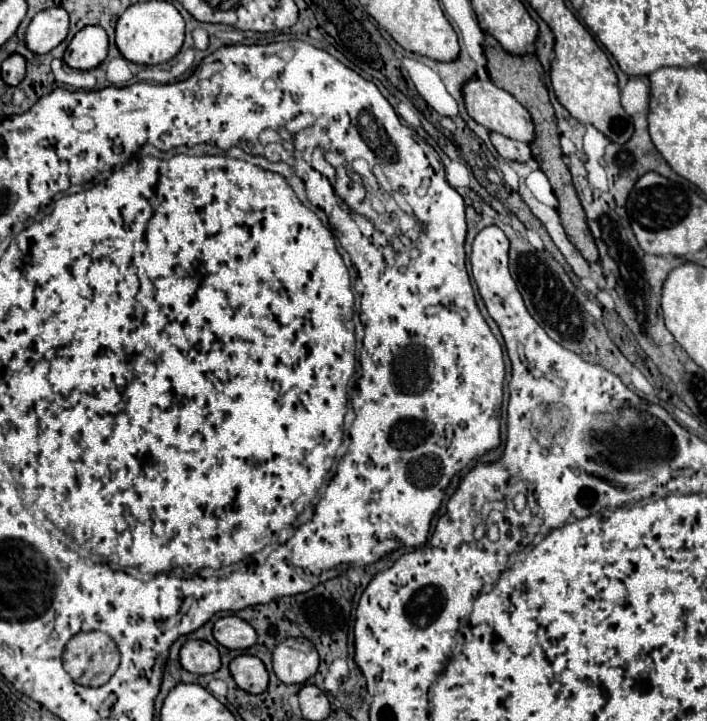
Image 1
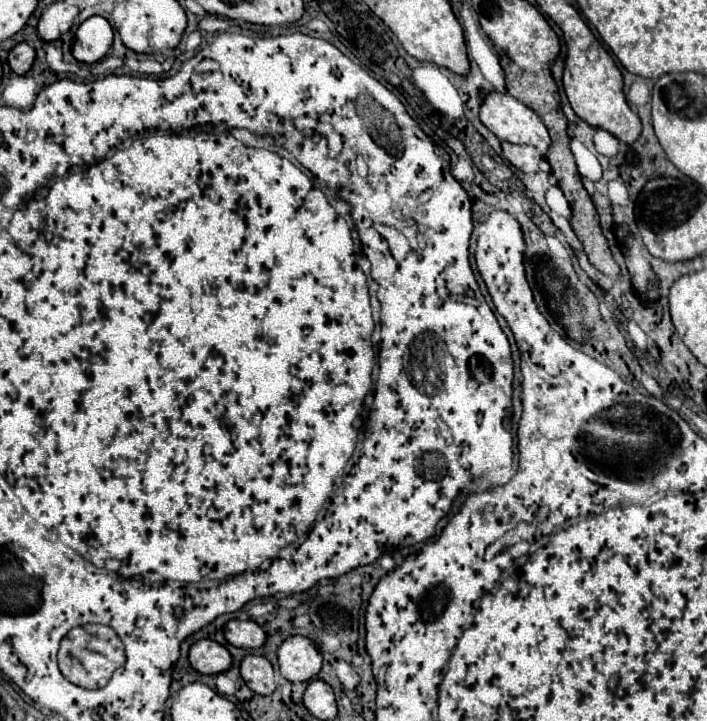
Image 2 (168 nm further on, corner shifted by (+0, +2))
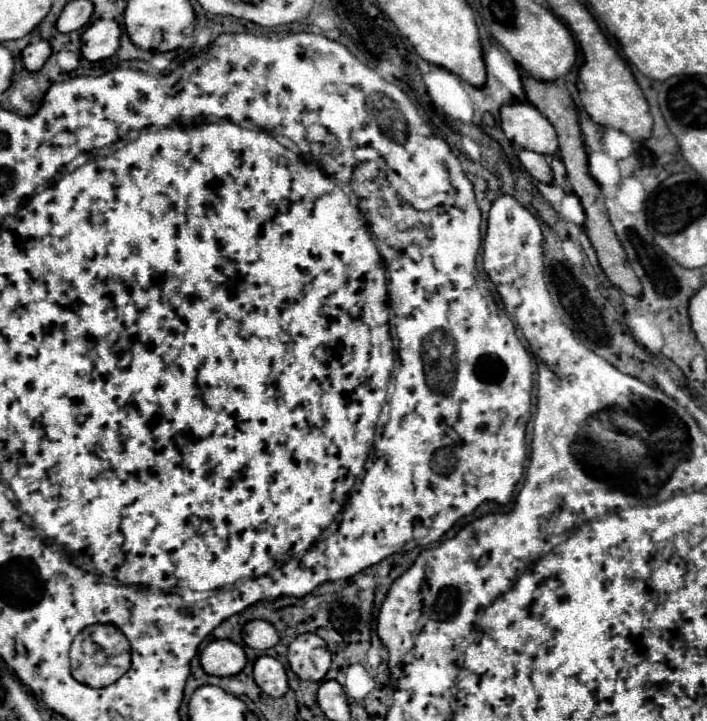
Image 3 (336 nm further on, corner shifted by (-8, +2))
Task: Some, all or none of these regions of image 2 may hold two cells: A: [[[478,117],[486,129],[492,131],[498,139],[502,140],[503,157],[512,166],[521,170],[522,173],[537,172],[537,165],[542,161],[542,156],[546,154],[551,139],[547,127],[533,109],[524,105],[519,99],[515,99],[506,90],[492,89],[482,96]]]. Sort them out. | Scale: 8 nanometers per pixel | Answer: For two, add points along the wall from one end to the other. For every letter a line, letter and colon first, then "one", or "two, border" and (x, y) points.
A: two, border (502, 141), (509, 140), (511, 142), (532, 144), (542, 155)

